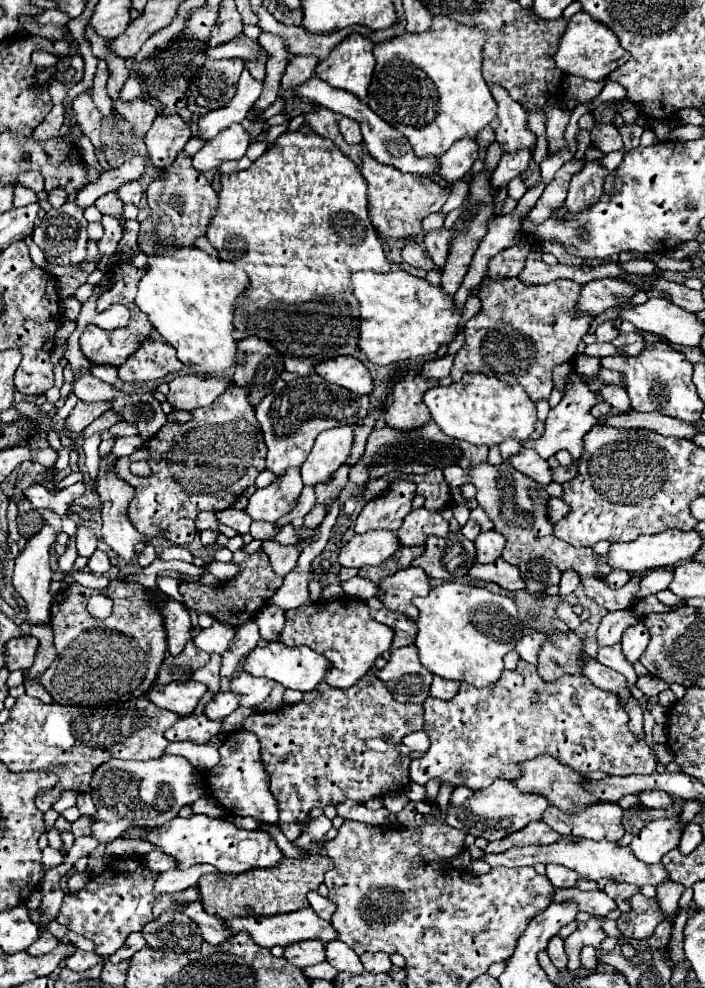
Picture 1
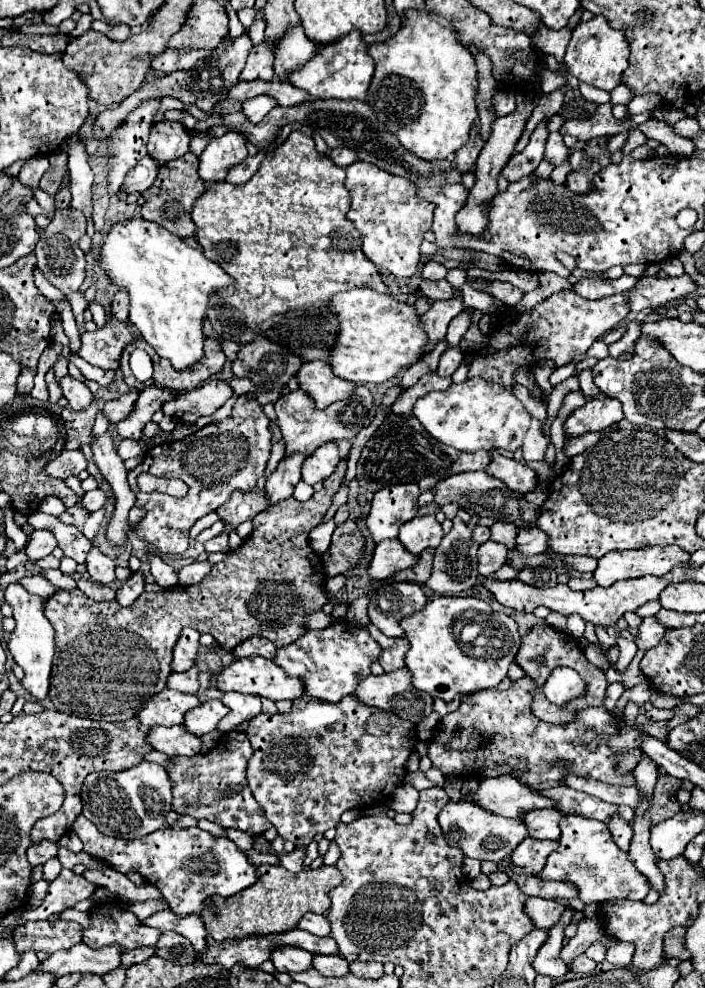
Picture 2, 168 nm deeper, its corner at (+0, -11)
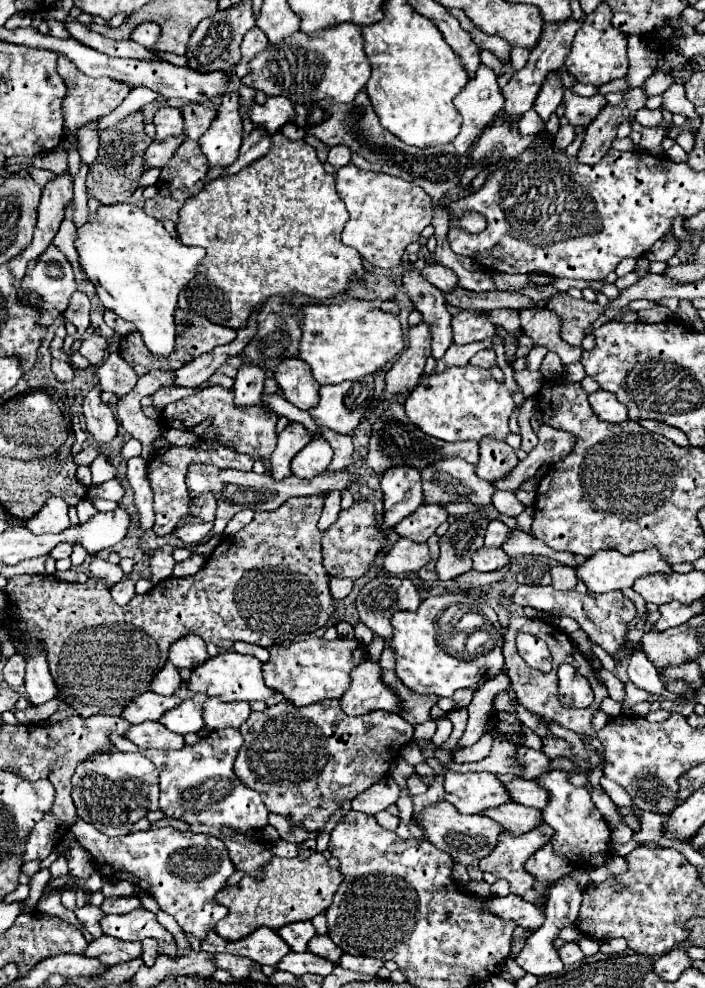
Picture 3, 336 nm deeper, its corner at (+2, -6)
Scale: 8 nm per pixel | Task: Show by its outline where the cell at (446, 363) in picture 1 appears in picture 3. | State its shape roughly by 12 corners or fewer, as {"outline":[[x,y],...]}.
{"outline":[[416,270],[402,284],[432,326],[432,356],[454,344],[452,316],[434,284]]}

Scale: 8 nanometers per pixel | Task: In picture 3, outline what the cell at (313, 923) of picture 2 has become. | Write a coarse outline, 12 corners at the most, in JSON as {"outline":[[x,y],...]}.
{"outline":[[294,922],[278,934],[292,950],[304,952],[316,928],[308,922]]}

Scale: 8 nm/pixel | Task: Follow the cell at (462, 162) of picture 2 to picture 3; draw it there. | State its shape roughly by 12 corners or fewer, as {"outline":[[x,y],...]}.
{"outline":[[478,66],[456,96],[464,122],[454,138],[470,154],[476,138],[504,108],[496,74]]}

